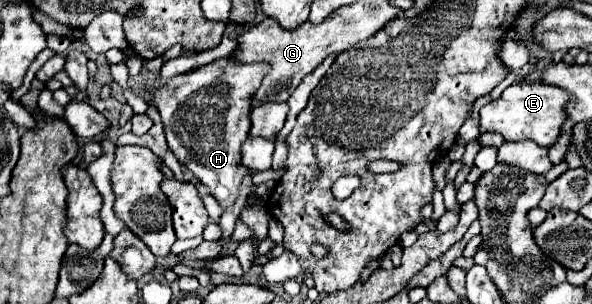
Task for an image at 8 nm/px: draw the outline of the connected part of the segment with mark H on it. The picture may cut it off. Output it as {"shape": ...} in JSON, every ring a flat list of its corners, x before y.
{"shape":[[217,59,205,67,199,67,195,71,189,71,185,75,169,79,167,83,161,83,159,87,151,91,143,91,147,101,151,101,163,119,165,125,165,137,167,145,173,151,173,155,179,159,181,165,185,165,203,185,209,187,211,195,219,201,223,207,221,215,221,229,223,237,231,237,235,229,235,221,239,219,241,211,245,209,247,195,251,193,251,173,247,167,241,165,241,145,249,137,249,127,251,127,251,95,257,91,261,85,261,79,267,75,269,65,267,63,235,63,231,59]]}

